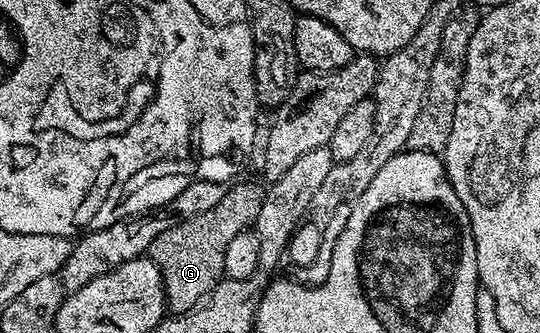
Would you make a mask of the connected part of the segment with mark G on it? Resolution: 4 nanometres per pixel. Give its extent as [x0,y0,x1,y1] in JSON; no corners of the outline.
[146,180,265,313]

